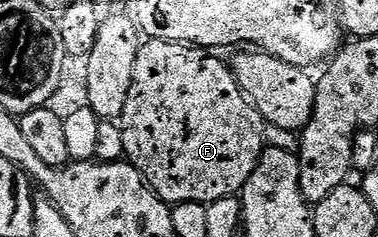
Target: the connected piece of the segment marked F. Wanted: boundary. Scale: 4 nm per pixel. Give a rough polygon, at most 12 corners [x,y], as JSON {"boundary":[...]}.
{"boundary":[[146,38],[125,159],[170,205],[236,196],[267,146],[233,68]]}

